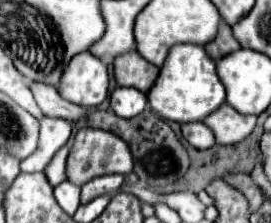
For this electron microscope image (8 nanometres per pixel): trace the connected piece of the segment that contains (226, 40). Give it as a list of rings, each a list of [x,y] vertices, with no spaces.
[[[221,23],[219,25],[219,35],[211,43],[205,45],[207,55],[211,55],[211,59],[215,59],[215,61],[219,61],[221,57],[225,57],[225,55],[229,55],[231,51],[237,51],[237,49],[239,49],[239,43],[233,37],[231,27],[227,23]]]

